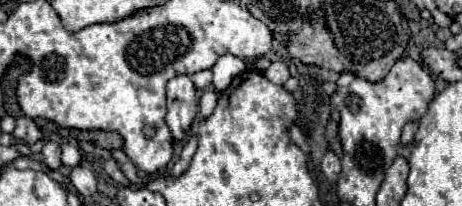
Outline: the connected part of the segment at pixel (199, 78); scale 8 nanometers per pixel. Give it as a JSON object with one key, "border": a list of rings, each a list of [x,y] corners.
{"border":[[[212,70],[196,72],[196,74],[192,74],[190,78],[192,78],[192,82],[194,82],[194,86],[196,86],[198,90],[204,90],[204,88],[208,88],[208,86],[212,84]]]}

